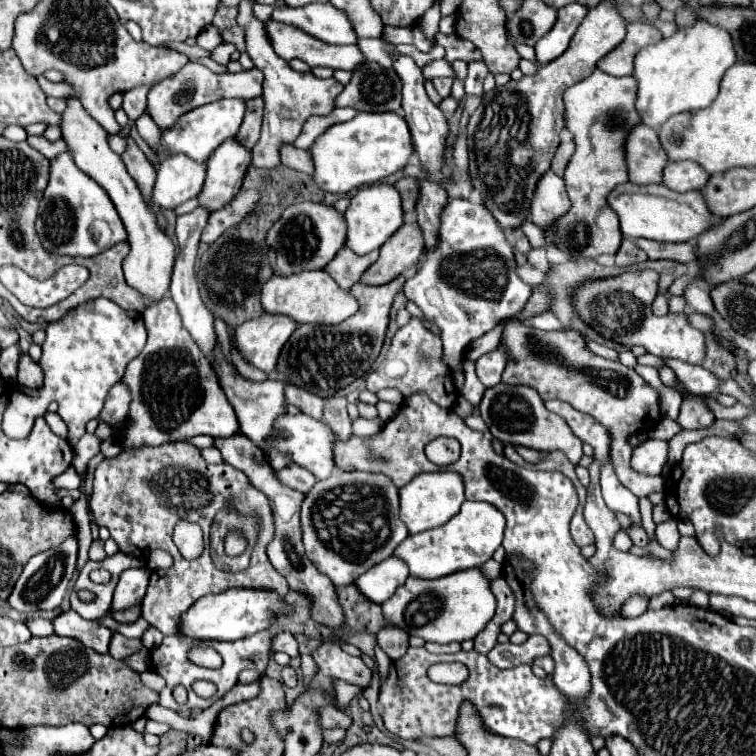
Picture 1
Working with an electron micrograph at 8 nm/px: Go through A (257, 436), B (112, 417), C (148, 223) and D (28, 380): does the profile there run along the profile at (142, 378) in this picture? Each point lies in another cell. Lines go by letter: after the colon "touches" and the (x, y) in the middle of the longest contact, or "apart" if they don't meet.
A: touches (230, 404)
B: touches (129, 398)
C: touches (157, 300)
D: apart

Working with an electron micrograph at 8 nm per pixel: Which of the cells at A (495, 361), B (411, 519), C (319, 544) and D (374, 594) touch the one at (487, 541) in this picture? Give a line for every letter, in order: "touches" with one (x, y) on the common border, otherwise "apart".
A: apart
B: touches (441, 524)
C: touches (397, 545)
D: touches (404, 564)

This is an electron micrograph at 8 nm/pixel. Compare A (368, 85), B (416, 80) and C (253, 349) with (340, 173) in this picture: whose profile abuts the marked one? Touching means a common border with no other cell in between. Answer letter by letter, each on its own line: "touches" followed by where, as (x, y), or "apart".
A: touches (379, 112)
B: touches (408, 130)
C: apart

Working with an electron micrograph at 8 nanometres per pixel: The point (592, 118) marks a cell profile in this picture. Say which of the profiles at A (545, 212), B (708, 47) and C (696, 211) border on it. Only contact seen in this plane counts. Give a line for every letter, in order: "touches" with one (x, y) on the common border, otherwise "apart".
A: touches (569, 203)
B: touches (635, 98)
C: touches (613, 208)

